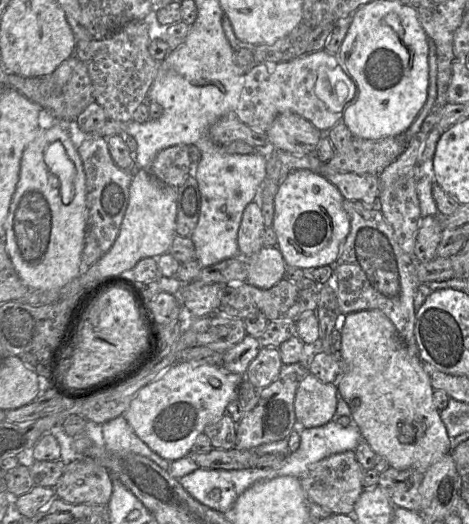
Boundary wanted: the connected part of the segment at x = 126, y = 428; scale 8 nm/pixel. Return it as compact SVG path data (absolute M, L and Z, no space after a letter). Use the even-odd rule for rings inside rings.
M120 415L100 425L105 446L116 452L142 455L155 462L169 473L170 462L151 450L133 431L124 415Z

